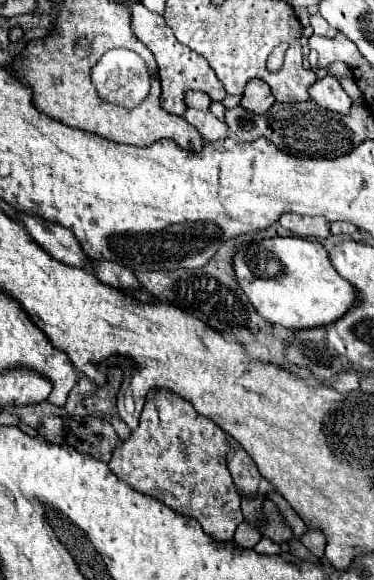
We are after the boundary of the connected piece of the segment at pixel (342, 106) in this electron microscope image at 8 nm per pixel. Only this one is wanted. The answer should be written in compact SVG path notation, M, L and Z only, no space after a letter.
M324 76L314 86L310 86L310 98L318 106L338 112L338 114L348 114L352 106L350 96L344 92L344 88L338 84L334 76Z

